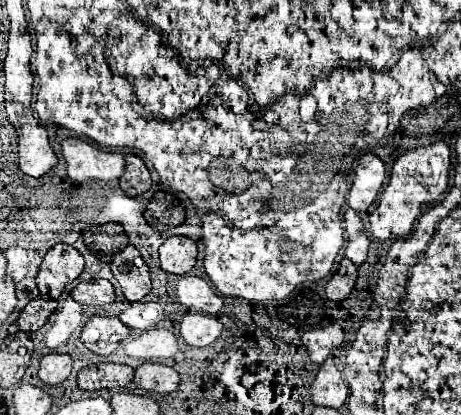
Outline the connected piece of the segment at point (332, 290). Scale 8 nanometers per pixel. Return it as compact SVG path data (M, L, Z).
M344 258L340 262L340 268L326 282L326 296L330 300L334 300L334 298L342 298L344 300L350 294L354 282L356 282L356 266L348 258Z

